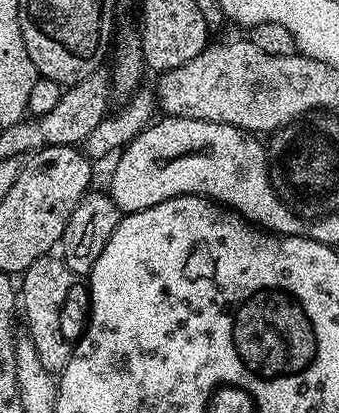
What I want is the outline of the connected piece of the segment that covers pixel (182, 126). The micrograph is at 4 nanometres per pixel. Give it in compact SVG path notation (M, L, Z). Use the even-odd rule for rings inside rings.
M174 115L158 118L116 156L117 164L113 167L107 193L122 213L151 209L151 205L159 205L180 195L202 195L275 235L300 235L303 231L302 216L281 198L271 178L271 155L269 159L264 145L257 139L260 138L256 134L226 123L212 123Z

